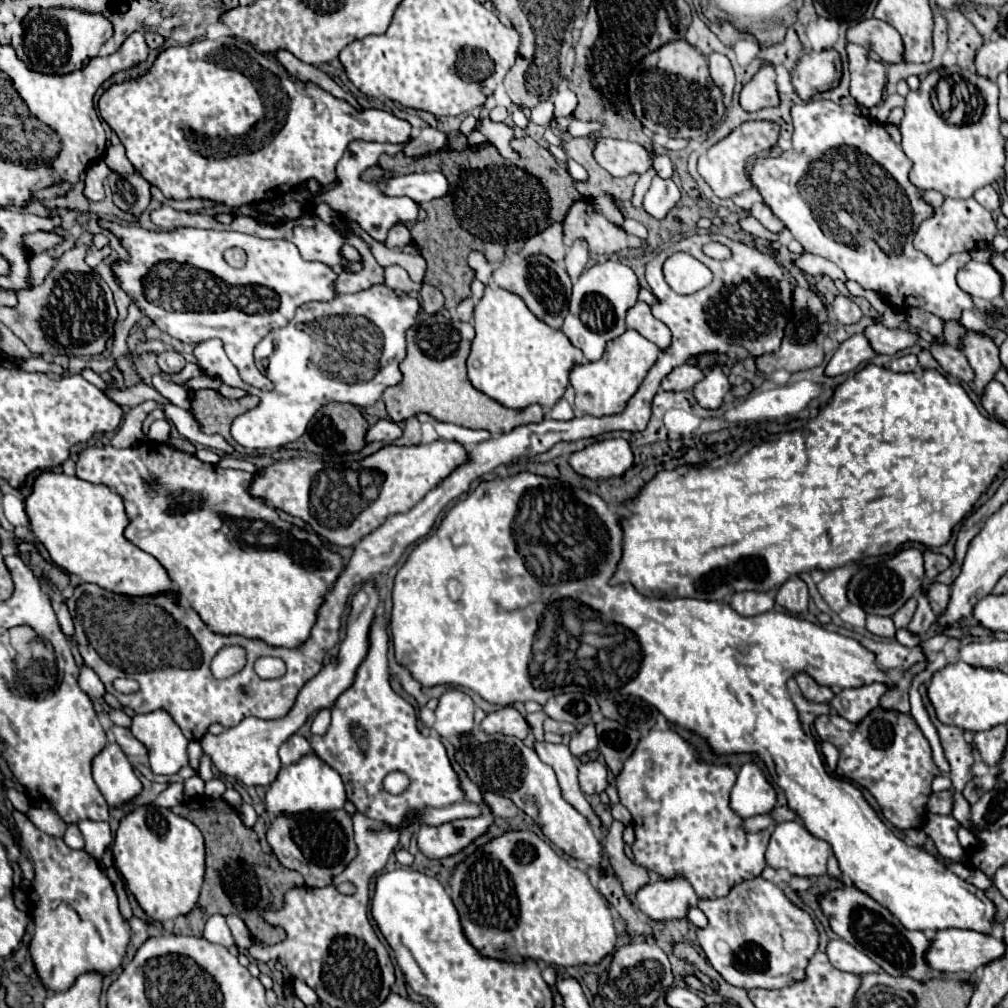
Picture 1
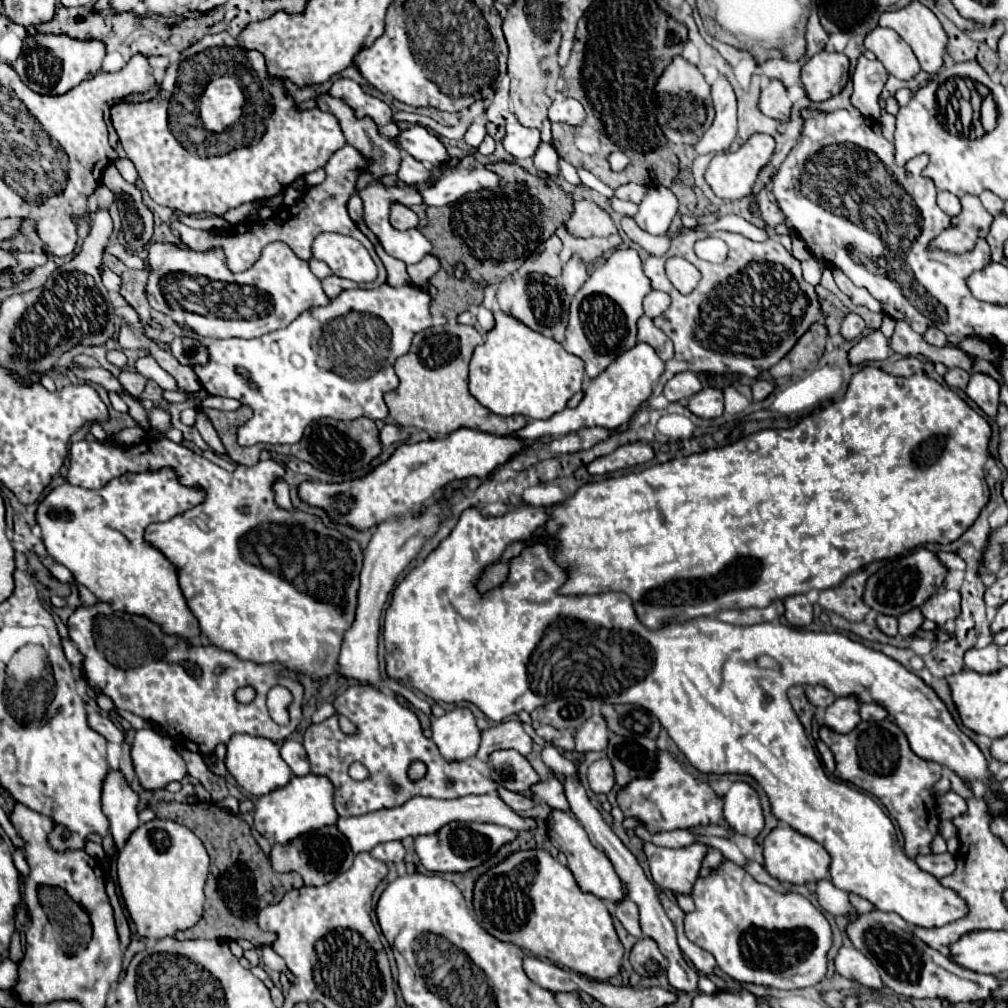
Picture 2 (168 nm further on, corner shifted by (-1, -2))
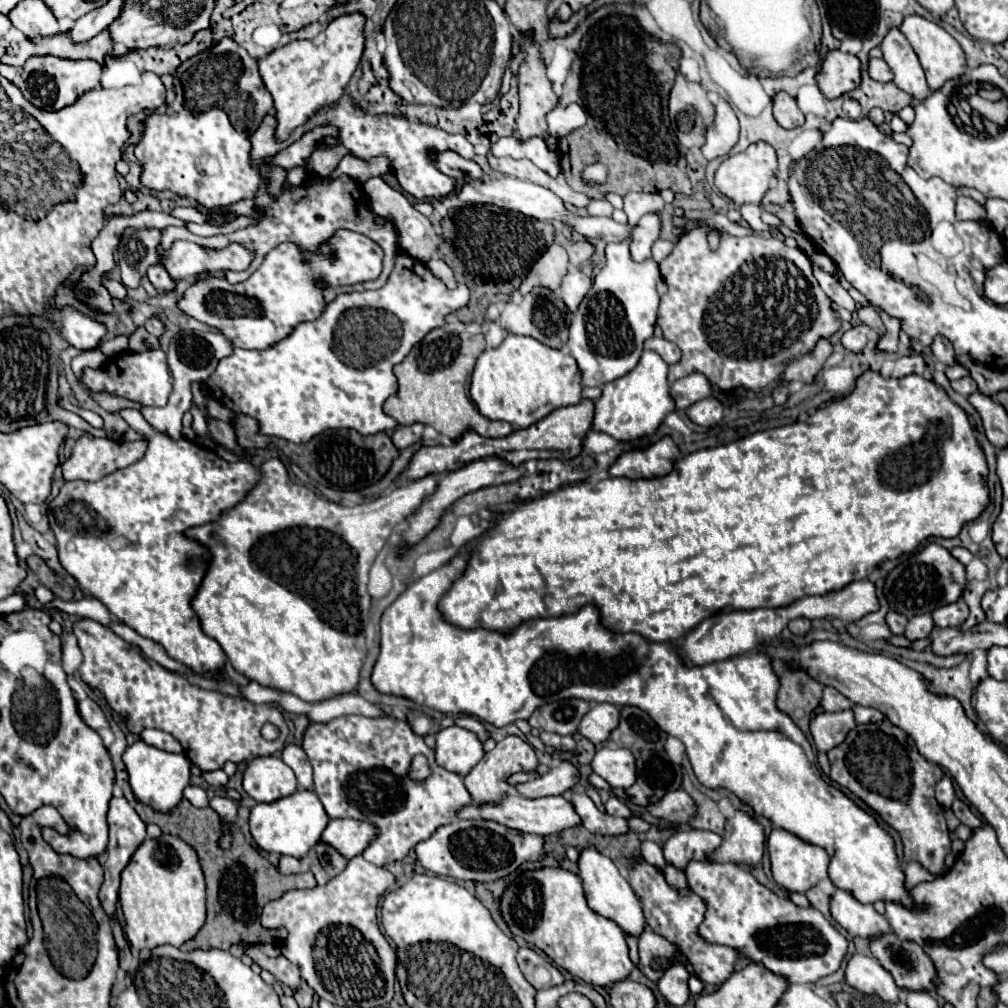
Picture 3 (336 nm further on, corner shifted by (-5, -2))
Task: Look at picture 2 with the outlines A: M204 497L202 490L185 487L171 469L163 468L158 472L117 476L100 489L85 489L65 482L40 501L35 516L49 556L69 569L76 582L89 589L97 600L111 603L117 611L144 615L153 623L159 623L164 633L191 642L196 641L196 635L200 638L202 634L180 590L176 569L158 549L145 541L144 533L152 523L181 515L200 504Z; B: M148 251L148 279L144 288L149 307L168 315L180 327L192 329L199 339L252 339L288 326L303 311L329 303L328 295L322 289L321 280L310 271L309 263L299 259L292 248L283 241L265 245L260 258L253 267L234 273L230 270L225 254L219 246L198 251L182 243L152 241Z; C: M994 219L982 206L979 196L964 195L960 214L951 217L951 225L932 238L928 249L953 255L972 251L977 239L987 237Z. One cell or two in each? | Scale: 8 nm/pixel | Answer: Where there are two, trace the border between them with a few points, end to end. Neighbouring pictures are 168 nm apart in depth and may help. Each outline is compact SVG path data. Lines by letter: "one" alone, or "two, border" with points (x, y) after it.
A: one
B: one
C: one

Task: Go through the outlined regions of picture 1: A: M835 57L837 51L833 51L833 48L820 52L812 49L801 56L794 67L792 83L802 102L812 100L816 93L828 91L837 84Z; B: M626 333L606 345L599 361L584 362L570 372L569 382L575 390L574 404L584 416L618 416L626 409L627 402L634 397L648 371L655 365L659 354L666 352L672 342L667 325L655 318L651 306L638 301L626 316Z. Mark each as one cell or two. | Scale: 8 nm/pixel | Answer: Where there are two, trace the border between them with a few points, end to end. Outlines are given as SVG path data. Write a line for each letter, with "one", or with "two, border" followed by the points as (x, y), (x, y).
A: one
B: two, border (627, 328), (632, 328), (639, 332), (662, 351)

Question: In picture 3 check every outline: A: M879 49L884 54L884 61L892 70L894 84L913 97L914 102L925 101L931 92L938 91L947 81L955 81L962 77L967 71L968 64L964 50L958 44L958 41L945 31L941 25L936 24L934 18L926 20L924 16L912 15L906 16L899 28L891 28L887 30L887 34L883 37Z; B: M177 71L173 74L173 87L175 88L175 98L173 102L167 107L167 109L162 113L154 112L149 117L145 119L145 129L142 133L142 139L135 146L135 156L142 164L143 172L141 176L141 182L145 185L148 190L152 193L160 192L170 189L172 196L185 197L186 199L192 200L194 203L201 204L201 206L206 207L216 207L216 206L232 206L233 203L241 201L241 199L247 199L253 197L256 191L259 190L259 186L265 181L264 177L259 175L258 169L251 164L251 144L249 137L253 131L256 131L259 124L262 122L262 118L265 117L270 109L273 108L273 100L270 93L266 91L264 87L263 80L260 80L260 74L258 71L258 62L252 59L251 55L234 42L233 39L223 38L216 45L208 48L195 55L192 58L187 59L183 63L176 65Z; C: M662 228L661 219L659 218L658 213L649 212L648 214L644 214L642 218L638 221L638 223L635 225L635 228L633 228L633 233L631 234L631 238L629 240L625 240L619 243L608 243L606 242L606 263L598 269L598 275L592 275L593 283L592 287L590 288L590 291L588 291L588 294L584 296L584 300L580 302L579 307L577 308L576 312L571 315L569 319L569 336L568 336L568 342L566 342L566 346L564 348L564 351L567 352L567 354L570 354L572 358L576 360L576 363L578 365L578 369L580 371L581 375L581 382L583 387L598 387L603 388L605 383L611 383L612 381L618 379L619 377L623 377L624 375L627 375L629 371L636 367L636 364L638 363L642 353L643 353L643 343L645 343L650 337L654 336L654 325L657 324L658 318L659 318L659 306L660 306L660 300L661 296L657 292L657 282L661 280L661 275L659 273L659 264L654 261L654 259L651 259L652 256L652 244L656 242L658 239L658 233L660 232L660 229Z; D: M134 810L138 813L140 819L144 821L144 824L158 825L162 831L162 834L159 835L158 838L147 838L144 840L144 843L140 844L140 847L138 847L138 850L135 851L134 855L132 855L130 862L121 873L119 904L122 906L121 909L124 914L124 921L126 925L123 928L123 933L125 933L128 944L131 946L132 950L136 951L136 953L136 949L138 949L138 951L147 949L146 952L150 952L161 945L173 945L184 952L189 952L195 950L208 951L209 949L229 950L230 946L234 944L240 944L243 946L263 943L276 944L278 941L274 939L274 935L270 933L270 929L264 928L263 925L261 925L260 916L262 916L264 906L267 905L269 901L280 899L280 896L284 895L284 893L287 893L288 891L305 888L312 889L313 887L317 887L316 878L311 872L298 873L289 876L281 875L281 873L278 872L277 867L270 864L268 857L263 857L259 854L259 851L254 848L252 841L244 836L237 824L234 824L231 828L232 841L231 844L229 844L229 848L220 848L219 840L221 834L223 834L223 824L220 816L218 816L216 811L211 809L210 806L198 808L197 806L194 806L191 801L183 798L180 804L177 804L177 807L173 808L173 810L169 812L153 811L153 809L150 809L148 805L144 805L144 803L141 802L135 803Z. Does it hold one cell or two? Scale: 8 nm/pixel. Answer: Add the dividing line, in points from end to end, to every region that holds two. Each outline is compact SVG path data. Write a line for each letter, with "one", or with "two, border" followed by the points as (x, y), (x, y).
A: two, border (899, 27), (899, 30), (919, 60), (926, 83), (931, 91)
B: one
C: two, border (629, 239), (630, 255), (633, 259), (640, 261), (650, 258)
D: two, border (162, 834), (179, 836), (195, 852), (205, 885), (204, 923), (191, 938), (178, 947)

